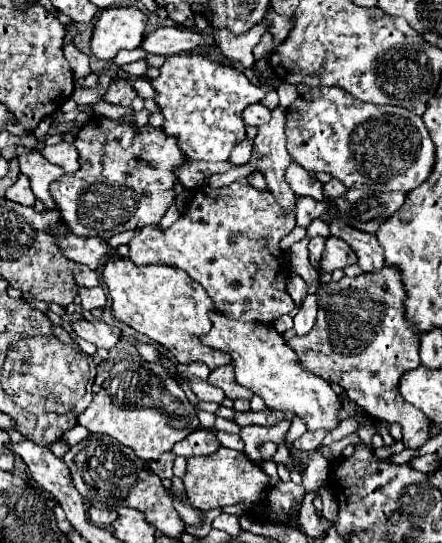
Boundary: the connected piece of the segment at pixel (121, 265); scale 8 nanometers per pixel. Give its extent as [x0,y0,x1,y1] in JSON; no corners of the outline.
[102,258,232,370]

